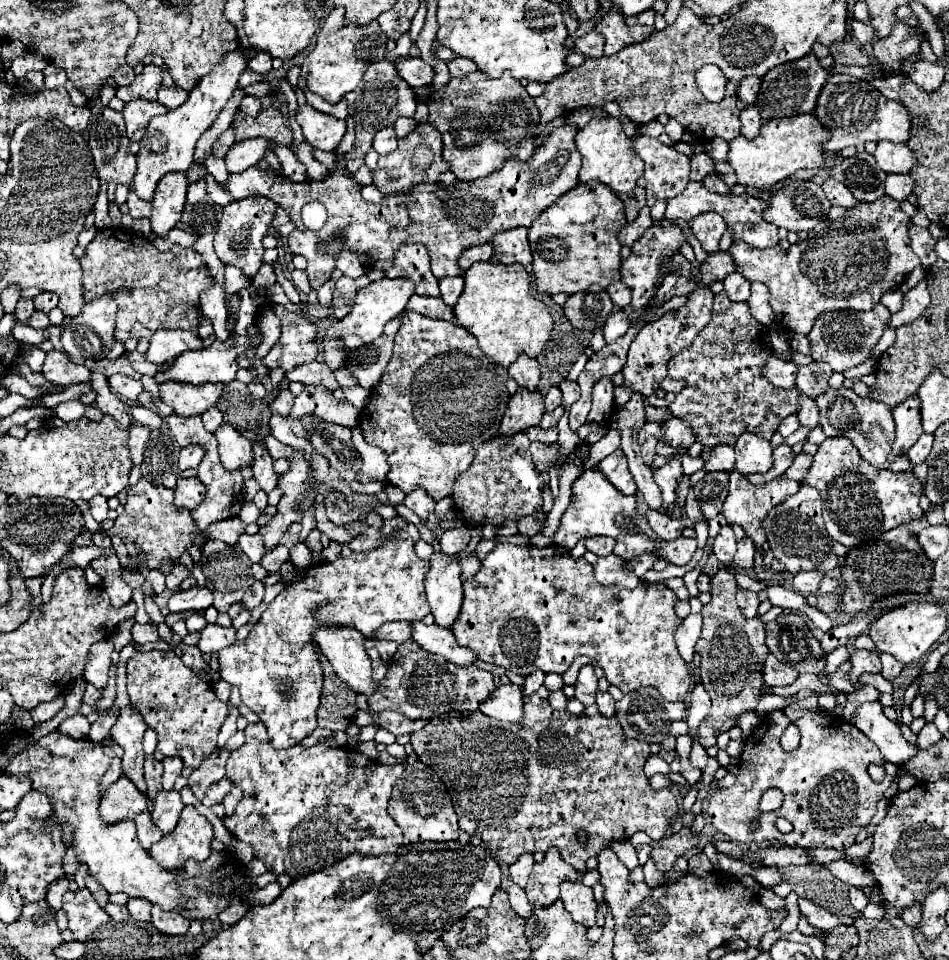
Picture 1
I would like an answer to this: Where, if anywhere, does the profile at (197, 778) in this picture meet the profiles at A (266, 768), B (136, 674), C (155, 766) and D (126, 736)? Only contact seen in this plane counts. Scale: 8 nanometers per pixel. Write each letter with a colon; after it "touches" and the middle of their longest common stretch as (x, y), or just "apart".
A: touches (226, 763)
B: touches (202, 762)
C: apart
D: apart

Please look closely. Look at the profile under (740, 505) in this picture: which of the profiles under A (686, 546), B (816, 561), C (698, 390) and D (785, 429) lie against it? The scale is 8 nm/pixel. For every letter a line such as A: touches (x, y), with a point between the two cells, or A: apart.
A: apart
B: touches (771, 509)
C: apart
D: apart

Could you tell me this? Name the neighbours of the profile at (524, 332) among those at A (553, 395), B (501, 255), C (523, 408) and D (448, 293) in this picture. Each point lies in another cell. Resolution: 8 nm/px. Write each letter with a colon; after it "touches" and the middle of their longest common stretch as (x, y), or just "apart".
A: apart
B: touches (511, 264)
C: apart
D: touches (461, 293)

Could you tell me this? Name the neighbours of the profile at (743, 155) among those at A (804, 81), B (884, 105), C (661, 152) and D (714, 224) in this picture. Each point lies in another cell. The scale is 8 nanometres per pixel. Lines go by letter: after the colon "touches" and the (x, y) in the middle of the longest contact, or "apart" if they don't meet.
A: touches (788, 116)
B: touches (826, 129)
C: apart
D: apart

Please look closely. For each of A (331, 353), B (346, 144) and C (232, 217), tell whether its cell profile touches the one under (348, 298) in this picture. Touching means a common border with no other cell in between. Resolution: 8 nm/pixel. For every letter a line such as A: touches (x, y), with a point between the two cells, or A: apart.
A: touches (353, 303)
B: apart
C: apart

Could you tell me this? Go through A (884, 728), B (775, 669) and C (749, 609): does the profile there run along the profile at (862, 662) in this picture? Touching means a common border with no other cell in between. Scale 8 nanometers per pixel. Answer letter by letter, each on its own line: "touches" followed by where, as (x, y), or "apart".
A: apart
B: apart
C: apart

